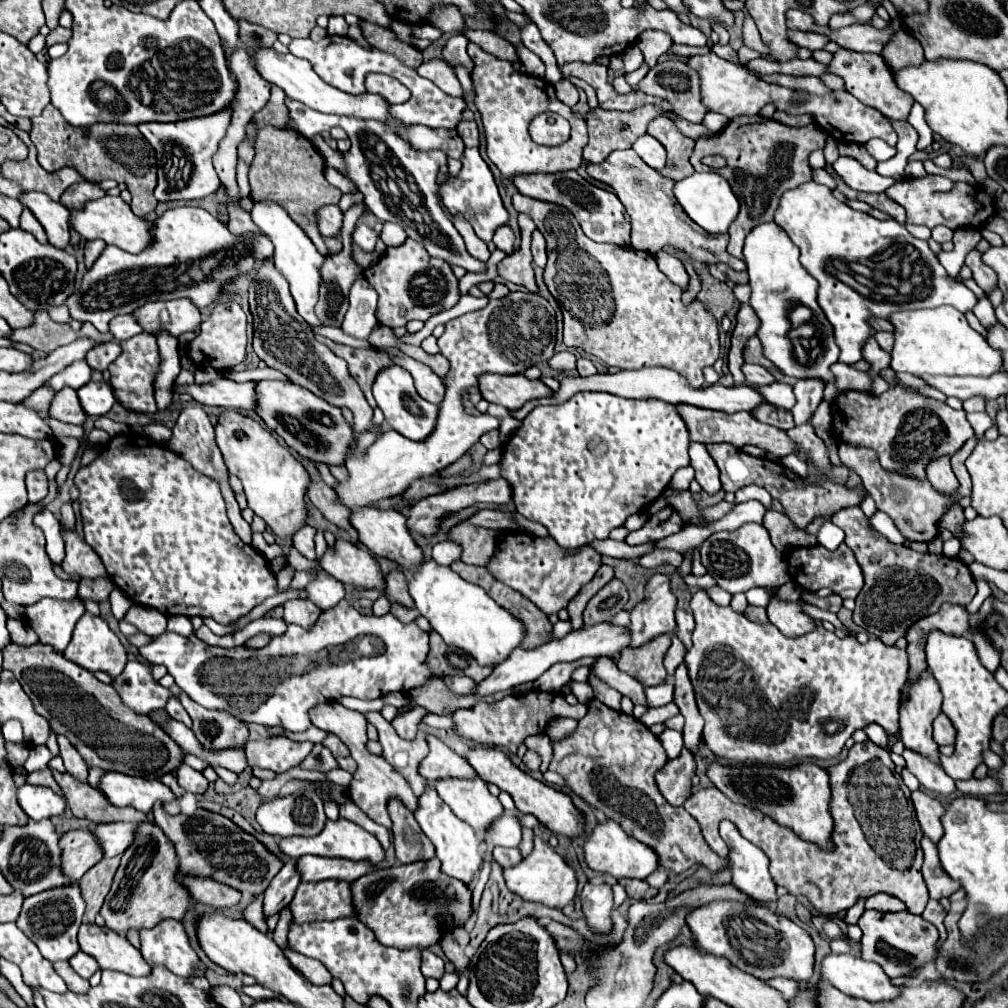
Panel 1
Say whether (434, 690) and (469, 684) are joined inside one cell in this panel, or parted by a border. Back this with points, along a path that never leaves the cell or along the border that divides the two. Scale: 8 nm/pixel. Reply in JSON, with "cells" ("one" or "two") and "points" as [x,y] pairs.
{"cells":"two","points":[[443,678],[444,683],[446,683],[449,689],[451,689],[451,691],[453,691],[453,693],[455,693],[456,695],[467,696],[475,694]]}

